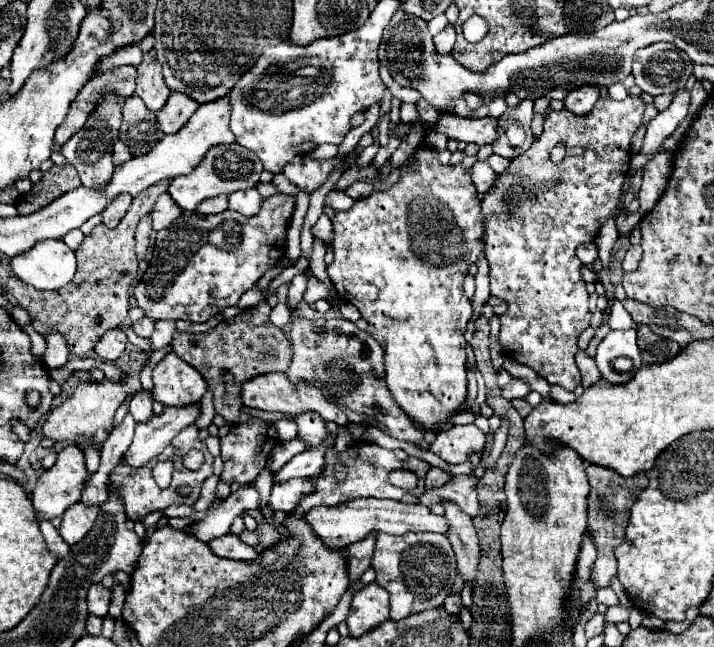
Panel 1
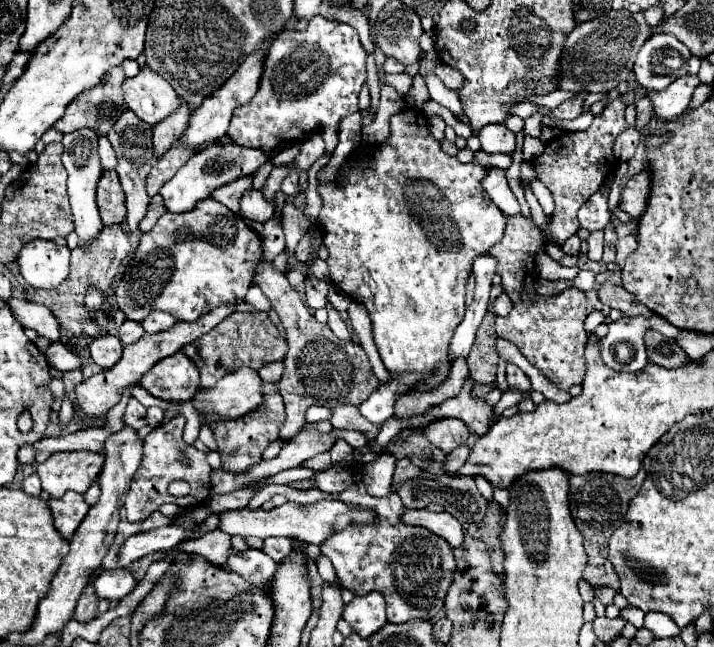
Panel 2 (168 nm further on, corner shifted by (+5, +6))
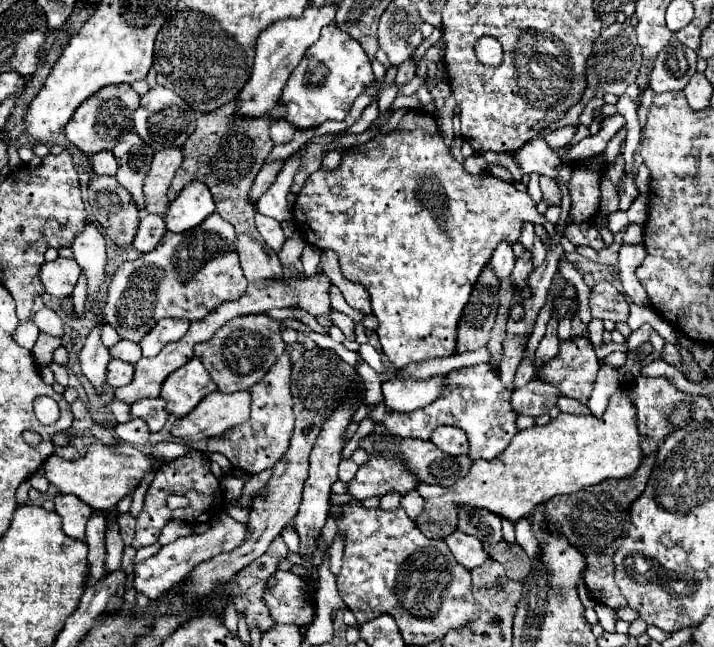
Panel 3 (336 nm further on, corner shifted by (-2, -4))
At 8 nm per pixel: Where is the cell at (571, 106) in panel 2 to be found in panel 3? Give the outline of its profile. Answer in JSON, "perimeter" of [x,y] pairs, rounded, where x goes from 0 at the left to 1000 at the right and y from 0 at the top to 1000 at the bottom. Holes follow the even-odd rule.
{"perimeter":[[[787,196],[787,199],[776,199],[773,206],[768,206],[762,212],[762,218],[768,221],[770,230],[784,230],[784,227],[793,227],[798,221],[798,215],[804,212],[807,206],[807,196]]]}

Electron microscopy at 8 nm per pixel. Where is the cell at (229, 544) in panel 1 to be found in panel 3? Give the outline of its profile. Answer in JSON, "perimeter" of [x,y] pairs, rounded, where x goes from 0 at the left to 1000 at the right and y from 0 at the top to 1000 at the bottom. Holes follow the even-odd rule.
{"perimeter":[[[389,883],[378,895],[370,929],[387,963],[431,969],[440,960],[440,923],[431,920],[431,901],[406,883]]]}

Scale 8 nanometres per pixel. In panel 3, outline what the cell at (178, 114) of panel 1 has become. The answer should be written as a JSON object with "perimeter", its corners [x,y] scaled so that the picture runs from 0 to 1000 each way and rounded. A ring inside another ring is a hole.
{"perimeter":[[[255,230],[241,233],[224,233],[216,236],[210,264],[202,277],[202,323],[213,332],[230,332],[235,326],[235,289],[244,277],[246,261],[255,252]]]}

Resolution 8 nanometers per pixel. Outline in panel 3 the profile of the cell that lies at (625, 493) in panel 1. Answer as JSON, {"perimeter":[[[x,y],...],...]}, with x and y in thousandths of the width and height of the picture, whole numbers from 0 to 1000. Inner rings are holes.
{"perimeter":[[[905,706],[905,713],[896,716],[894,728],[885,737],[877,737],[871,743],[843,743],[818,759],[810,759],[801,765],[784,765],[779,768],[779,774],[770,771],[762,781],[768,821],[773,827],[790,827],[796,839],[821,861],[818,901],[824,904],[829,923],[838,932],[857,941],[871,941],[880,935],[874,920],[860,901],[857,858],[863,855],[863,845],[868,845],[868,839],[874,836],[874,827],[880,824],[880,815],[882,815],[880,784],[902,759],[908,737],[913,731],[913,719],[916,719],[916,706]]]}

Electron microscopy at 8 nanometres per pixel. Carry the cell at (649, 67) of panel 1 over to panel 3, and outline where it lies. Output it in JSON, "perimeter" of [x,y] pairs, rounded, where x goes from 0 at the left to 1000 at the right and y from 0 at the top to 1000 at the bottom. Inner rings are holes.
{"perimeter":[[[941,66],[924,79],[919,104],[910,119],[910,138],[916,144],[930,141],[955,141],[964,131],[964,122],[975,113],[975,79],[952,66]]]}

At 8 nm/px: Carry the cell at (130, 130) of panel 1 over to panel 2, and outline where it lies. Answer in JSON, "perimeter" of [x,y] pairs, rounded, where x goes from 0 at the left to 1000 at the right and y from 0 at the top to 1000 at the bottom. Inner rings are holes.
{"perimeter":[[[183,168],[172,172],[169,181],[161,187],[161,193],[153,202],[153,218],[161,227],[167,255],[164,255],[164,267],[178,304],[178,354],[186,360],[195,351],[195,342],[203,335],[206,320],[209,320],[209,301],[203,298],[203,274],[211,261],[211,255],[217,252],[217,240],[214,240],[214,196],[203,187],[197,187]]]}

